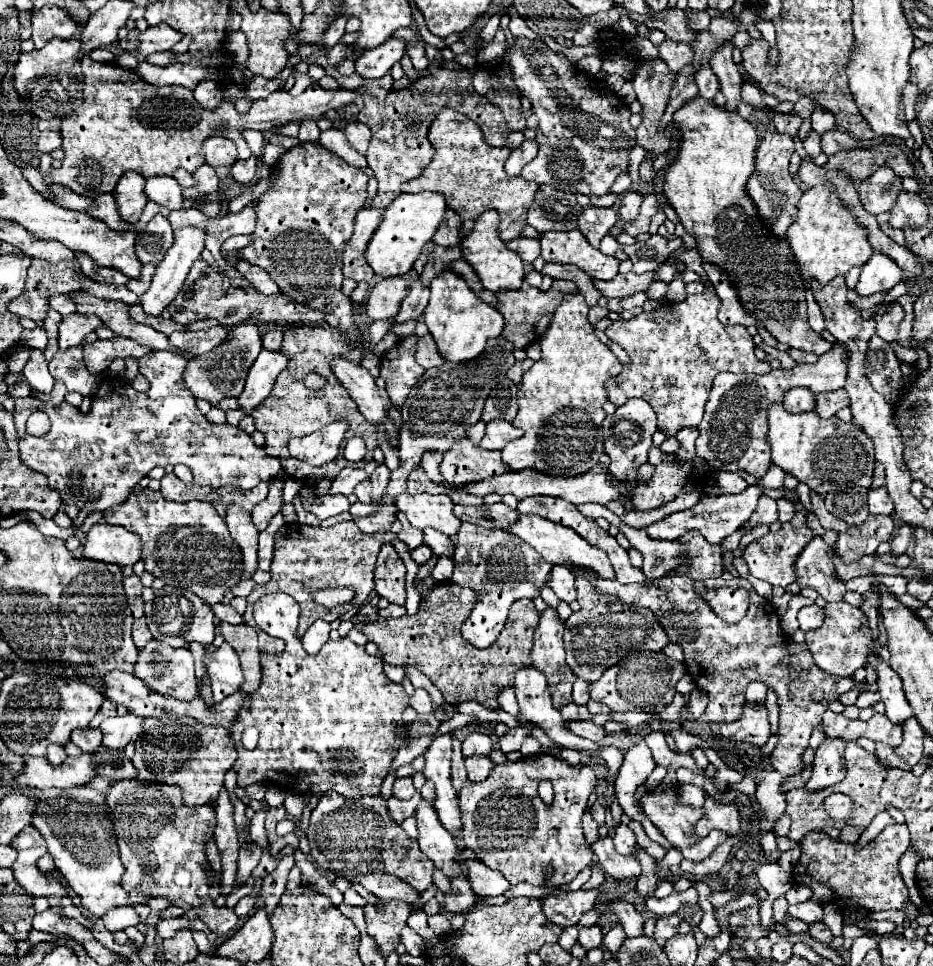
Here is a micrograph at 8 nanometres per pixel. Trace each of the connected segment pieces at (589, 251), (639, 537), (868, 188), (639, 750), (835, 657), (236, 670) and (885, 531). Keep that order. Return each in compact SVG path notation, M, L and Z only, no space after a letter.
M579 229L565 233L555 233L555 231L543 233L539 241L541 241L541 257L545 261L577 265L589 277L603 281L613 279L619 271L619 261L591 247Z
M611 513L609 523L617 525L619 531L629 537L631 547L643 555L643 573L647 579L659 579L667 575L681 561L679 555L683 555L683 551L677 541L657 541L649 537L643 529L631 529L623 525L623 521L619 521L615 513Z
M879 167L867 181L857 185L857 193L867 213L879 215L895 205L895 197L901 193L901 179L895 177L891 167Z
M641 739L639 743L635 743L631 749L625 751L625 759L623 765L619 769L619 775L615 779L615 797L617 803L621 805L623 813L629 819L635 819L640 822L647 836L654 842L657 842L666 850L671 848L671 844L661 835L661 832L649 821L643 813L641 807L637 807L637 803L633 801L633 793L635 789L641 785L641 781L645 781L651 771L655 769L655 761L653 755L647 747L647 743Z
M845 601L827 603L824 607L825 621L821 625L821 635L817 631L809 631L805 635L805 643L815 659L815 663L831 673L841 677L851 677L859 667L869 663L873 655L873 637L869 629L869 621L859 607L853 607Z
M223 643L215 651L211 661L207 663L207 675L211 681L211 691L213 691L213 699L217 703L223 701L223 697L227 697L227 695L237 693L241 683L243 683L239 659L235 657L235 651L231 651L229 647L231 645Z
M869 515L861 525L849 527L847 533L839 533L837 557L843 563L853 563L865 555L873 555L883 541L891 541L895 531L895 521L891 515Z

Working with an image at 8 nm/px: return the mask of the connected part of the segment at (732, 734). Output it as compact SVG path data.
M743 707L743 717L735 723L711 723L713 735L729 737L735 741L751 743L757 747L763 747L769 739L769 721L767 721L767 709L765 707Z

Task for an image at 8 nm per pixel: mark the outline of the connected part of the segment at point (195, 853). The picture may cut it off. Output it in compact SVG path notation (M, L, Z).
M139 779L117 781L107 793L107 805L111 809L111 819L115 821L117 845L125 865L125 875L121 879L123 889L145 889L167 901L183 899L193 905L199 919L215 935L229 935L239 919L233 909L213 905L207 895L207 873L201 869L207 859L205 843L213 837L215 829L213 807L185 807L177 785L143 783Z

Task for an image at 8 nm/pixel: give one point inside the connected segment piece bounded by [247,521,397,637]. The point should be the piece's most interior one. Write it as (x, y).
(306, 559)

